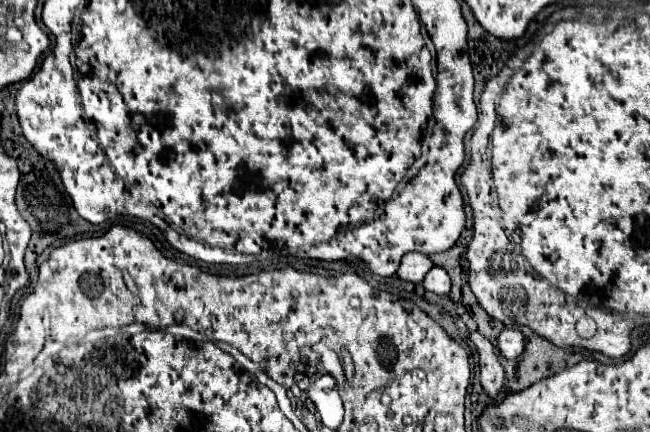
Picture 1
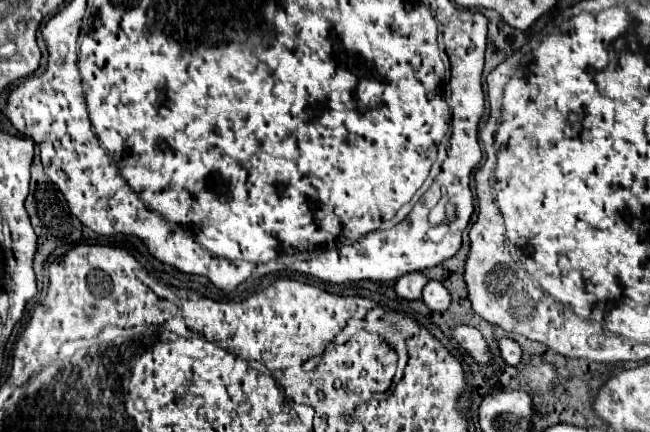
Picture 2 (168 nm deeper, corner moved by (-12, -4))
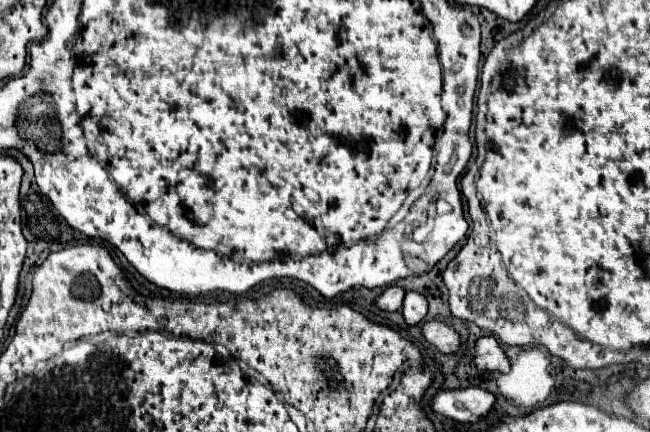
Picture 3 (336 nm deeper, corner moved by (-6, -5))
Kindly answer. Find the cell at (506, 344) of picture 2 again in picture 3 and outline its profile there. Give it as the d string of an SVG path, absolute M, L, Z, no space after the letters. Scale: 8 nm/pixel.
M480 337L474 345L474 367L478 371L502 371L506 373L506 355L494 337Z

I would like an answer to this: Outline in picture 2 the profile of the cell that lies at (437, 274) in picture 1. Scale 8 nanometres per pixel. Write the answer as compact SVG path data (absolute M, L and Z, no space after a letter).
M430 280L422 292L422 300L424 304L430 308L430 310L438 310L438 312L444 312L448 306L450 306L450 292L448 288L438 282L438 280Z

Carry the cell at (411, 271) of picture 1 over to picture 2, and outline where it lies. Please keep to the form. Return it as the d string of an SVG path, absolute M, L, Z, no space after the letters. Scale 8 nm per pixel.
M408 272L404 276L400 276L400 280L396 280L396 294L400 298L408 298L408 300L418 300L422 296L424 286L428 284L428 276L422 272Z

